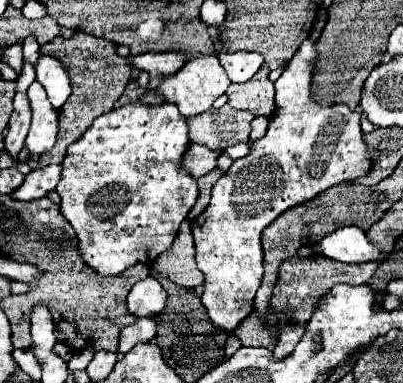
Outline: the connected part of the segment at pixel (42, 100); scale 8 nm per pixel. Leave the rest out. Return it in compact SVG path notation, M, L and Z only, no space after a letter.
M33 81L31 87L27 89L29 101L31 101L31 111L33 111L33 121L29 135L25 139L25 147L29 149L31 155L43 155L49 151L55 143L57 137L57 111L51 107L45 89L39 81Z

